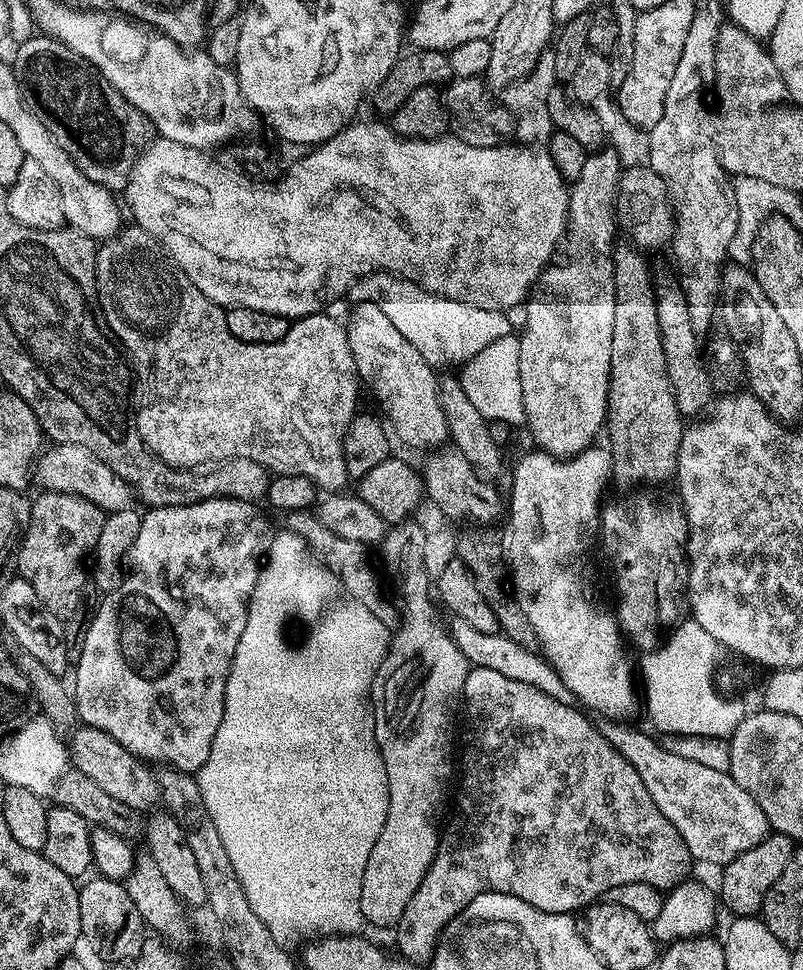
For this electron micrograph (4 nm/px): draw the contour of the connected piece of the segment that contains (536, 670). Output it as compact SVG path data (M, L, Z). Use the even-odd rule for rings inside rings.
M450 614L447 619L447 630L451 634L455 645L468 660L469 665L496 670L505 675L506 678L513 678L514 681L524 682L526 685L542 690L544 694L548 694L555 701L562 702L563 705L575 705L576 699L573 692L560 680L560 677L556 675L556 669L543 655L540 655L537 651L535 651L536 653L532 652L533 649L525 644L514 642L504 633L485 634L478 631L470 625L470 622L457 615Z

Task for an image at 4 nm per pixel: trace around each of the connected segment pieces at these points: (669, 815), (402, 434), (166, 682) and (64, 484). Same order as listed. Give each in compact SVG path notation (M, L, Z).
M601 716L594 723L602 736L638 770L654 804L678 830L695 861L722 868L769 835L768 819L757 800L728 772L682 758L665 745L659 745L650 735L630 727L629 723Z
M360 302L352 312L352 321L347 321L346 331L350 350L354 354L356 374L388 415L391 431L408 448L436 450L449 439L446 414L440 405L440 385L437 369L398 334L396 327L386 318L378 304Z
M217 498L215 500L199 500L197 504L187 504L186 506L166 506L165 508L147 509L140 517L140 529L138 530L138 538L134 540L134 546L128 552L128 559L126 561L127 567L132 567L132 573L105 598L99 605L95 605L92 621L88 624L88 633L84 639L82 646L82 654L80 659L75 661L74 668L76 668L76 688L74 684L74 699L76 701L76 714L81 725L97 728L106 734L110 734L110 738L114 738L114 742L118 742L131 752L133 756L139 758L144 762L153 762L152 760L165 760L164 764L174 766L180 772L191 774L199 773L200 767L206 762L206 758L210 758L210 746L214 742L214 734L218 734L218 726L222 722L222 714L224 713L224 695L226 694L226 682L228 681L228 670L232 666L232 659L234 658L234 650L238 646L238 642L242 638L242 630L246 630L246 618L248 617L248 602L252 599L252 591L256 589L256 583L260 577L260 570L262 567L261 561L256 561L255 552L259 550L260 543L264 540L264 531L268 528L268 520L255 508L254 505L248 504L247 499L225 499Z
M56 444L45 451L36 464L36 478L47 491L74 493L84 497L102 509L106 514L127 511L134 501L134 490L120 475L106 466L104 460L85 447L70 444Z

